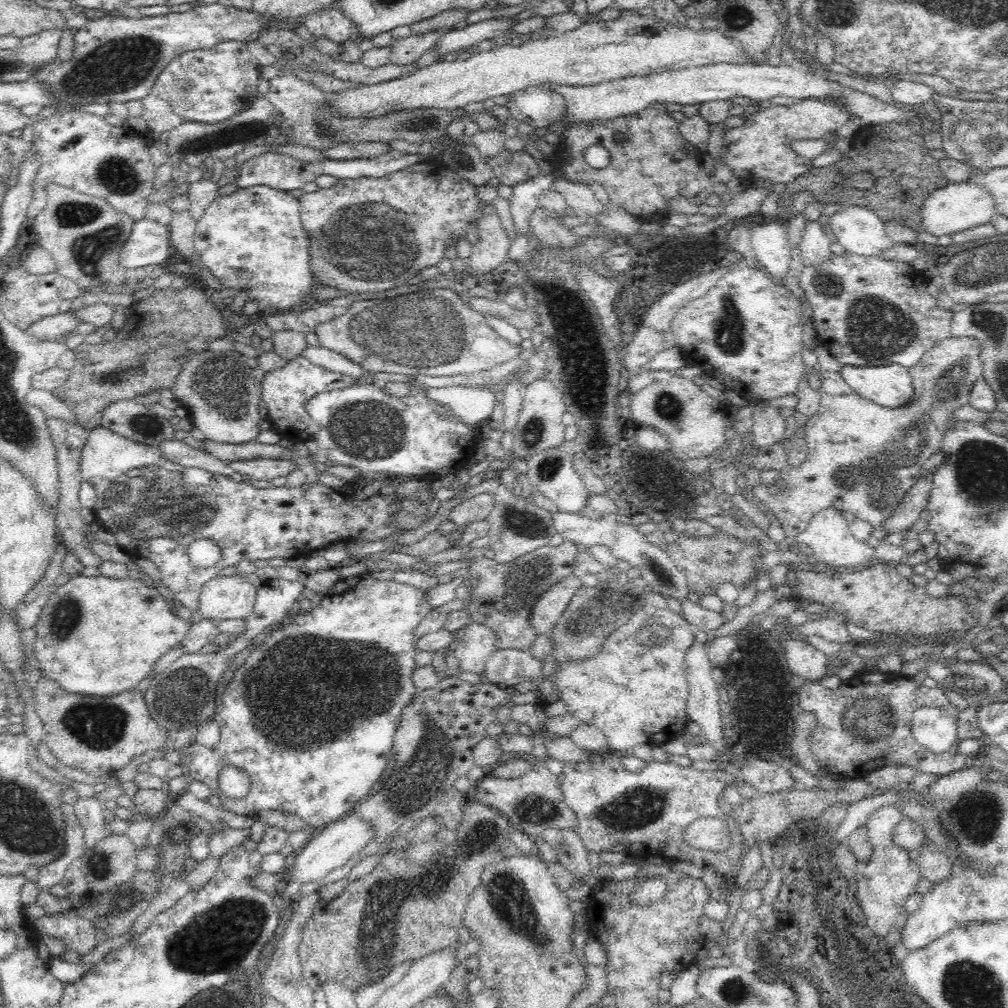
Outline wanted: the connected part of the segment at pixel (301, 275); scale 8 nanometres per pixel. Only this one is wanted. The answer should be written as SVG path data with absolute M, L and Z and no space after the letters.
M262 184L238 187L231 194L218 196L197 220L194 242L202 262L216 278L220 278L220 282L236 290L247 288L249 298L258 299L261 306L270 305L276 310L289 311L292 306L302 304L314 283L310 273L308 235L304 233L300 220L299 199L284 190Z

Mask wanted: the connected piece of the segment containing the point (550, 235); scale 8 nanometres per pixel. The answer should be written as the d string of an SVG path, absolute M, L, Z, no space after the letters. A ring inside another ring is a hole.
M536 206L532 210L529 225L539 241L550 248L574 248L580 242L578 235L570 233L569 229L560 225L543 206Z

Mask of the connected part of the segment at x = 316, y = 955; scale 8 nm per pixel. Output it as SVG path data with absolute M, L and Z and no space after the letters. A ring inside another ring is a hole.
M472 796L463 803L463 811L455 846L448 844L440 854L434 856L434 860L424 866L414 864L402 868L401 861L392 866L392 870L390 866L386 870L386 854L383 854L382 864L376 866L375 870L350 883L350 886L344 888L326 906L311 914L303 928L298 950L304 980L311 989L319 994L326 980L339 980L352 991L358 986L386 977L394 966L406 960L420 961L458 940L458 930L463 925L465 909L470 896L481 884L482 872L489 865L522 854L510 839L510 834L516 829L502 812L478 802Z

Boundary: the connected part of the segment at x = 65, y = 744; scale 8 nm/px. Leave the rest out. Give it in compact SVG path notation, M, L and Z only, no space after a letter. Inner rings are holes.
M43 678L37 682L33 698L35 711L43 724L42 742L65 766L96 778L122 769L148 750L165 748L167 730L151 717L140 686L122 694L94 697L72 694L57 682Z

